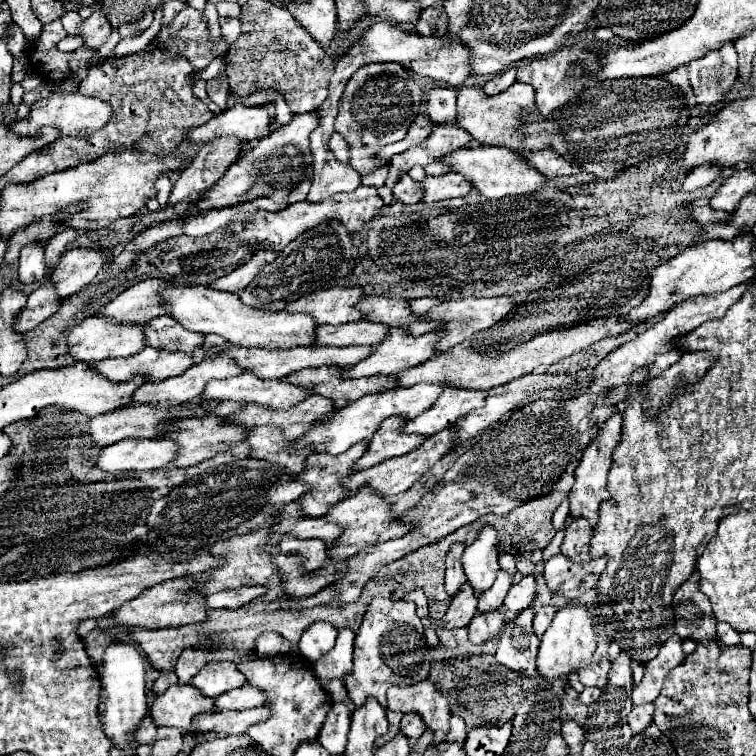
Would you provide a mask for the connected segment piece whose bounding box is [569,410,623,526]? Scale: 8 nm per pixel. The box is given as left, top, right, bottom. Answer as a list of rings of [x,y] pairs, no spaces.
[[[615,410],[615,414],[601,426],[599,436],[595,436],[593,442],[585,448],[583,458],[581,458],[577,470],[575,470],[575,484],[573,484],[571,492],[569,492],[569,514],[573,518],[585,518],[585,520],[589,520],[591,526],[597,526],[597,520],[599,520],[599,504],[611,498],[611,494],[607,490],[607,472],[609,472],[611,464],[613,464],[615,444],[619,444],[621,424],[623,424],[623,418]]]

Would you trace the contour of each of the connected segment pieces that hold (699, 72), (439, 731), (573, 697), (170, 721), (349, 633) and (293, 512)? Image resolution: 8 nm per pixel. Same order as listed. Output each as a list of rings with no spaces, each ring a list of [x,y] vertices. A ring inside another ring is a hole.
[[[725,44],[719,50],[711,50],[705,58],[691,62],[687,68],[701,116],[713,114],[713,106],[725,100],[737,78],[735,46]]]
[[[423,680],[413,686],[391,686],[387,690],[387,708],[393,712],[415,712],[425,726],[433,732],[433,746],[441,744],[449,732],[451,710],[447,698],[439,694],[431,680]]]
[[[573,688],[565,690],[565,696],[561,700],[561,720],[575,720],[577,724],[583,724],[587,718],[587,706],[581,704],[579,694]]]
[[[171,686],[165,694],[155,698],[155,704],[151,706],[151,718],[157,726],[173,726],[183,728],[185,732],[193,734],[193,718],[197,714],[213,714],[215,704],[211,698],[201,696],[201,692],[195,686]]]
[[[339,630],[337,644],[321,658],[317,660],[315,666],[315,676],[321,682],[329,682],[333,678],[343,678],[351,670],[351,660],[353,660],[353,630]]]
[[[299,502],[287,504],[279,512],[279,516],[285,516],[285,518],[271,528],[273,538],[269,544],[263,546],[263,550],[273,550],[285,534],[291,534],[297,538],[323,538],[327,544],[331,544],[331,540],[339,536],[339,528],[335,528],[335,524],[327,524],[327,520],[323,518],[303,516],[303,512],[299,512]]]

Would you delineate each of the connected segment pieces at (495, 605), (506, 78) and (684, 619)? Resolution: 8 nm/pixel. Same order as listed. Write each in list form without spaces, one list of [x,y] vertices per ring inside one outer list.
[[[499,570],[495,584],[493,584],[487,592],[481,592],[481,594],[479,594],[477,612],[483,614],[483,612],[499,610],[499,608],[503,606],[503,600],[505,600],[505,596],[507,596],[509,588],[511,588],[511,582],[513,582],[513,578],[511,578],[505,570]]]
[[[507,68],[505,72],[501,72],[501,74],[495,74],[491,80],[487,80],[485,82],[485,86],[483,86],[483,92],[487,94],[487,96],[493,96],[493,94],[499,94],[499,92],[503,92],[503,90],[507,90],[511,84],[515,84],[517,80],[515,80],[515,68]]]
[[[693,572],[691,578],[675,592],[675,634],[681,640],[695,640],[697,644],[715,640],[717,620],[711,610],[711,602],[703,592],[699,592],[699,574]]]

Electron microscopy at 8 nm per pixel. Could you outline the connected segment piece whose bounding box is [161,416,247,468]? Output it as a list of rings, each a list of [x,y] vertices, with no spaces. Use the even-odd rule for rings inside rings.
[[[221,416],[183,418],[183,420],[179,420],[179,424],[175,424],[175,428],[177,430],[167,432],[161,438],[169,438],[179,444],[177,458],[171,462],[171,466],[177,466],[177,468],[189,468],[189,466],[195,466],[203,460],[209,460],[209,458],[233,448],[235,444],[243,442],[243,436],[247,436],[245,428],[235,428],[235,424],[227,424],[227,418],[221,418]]]

